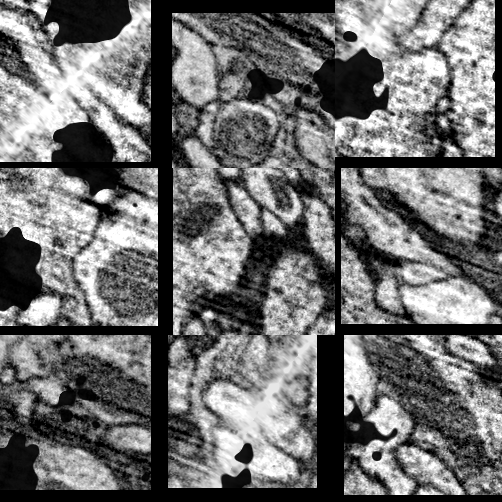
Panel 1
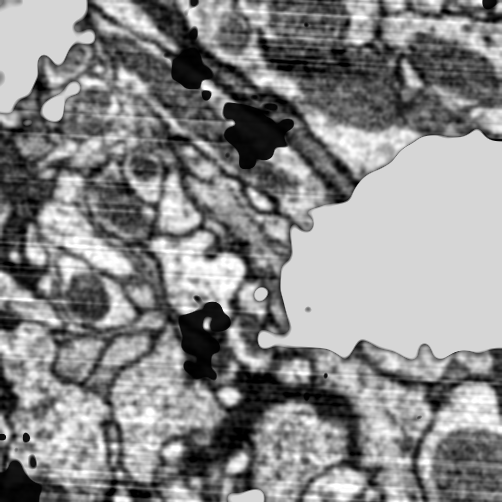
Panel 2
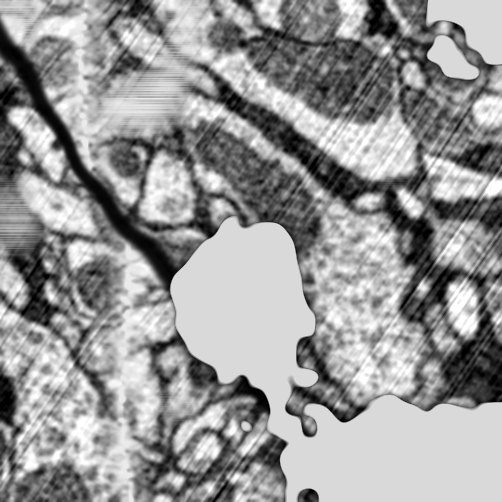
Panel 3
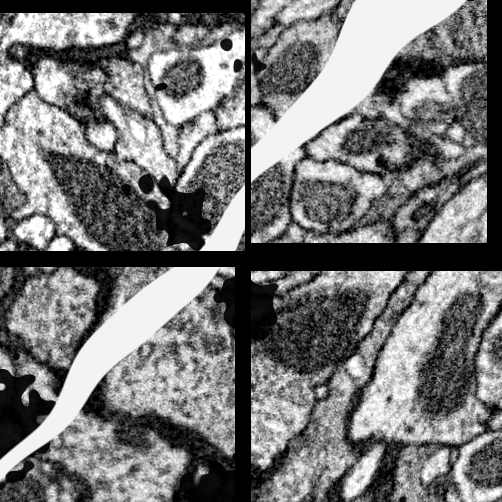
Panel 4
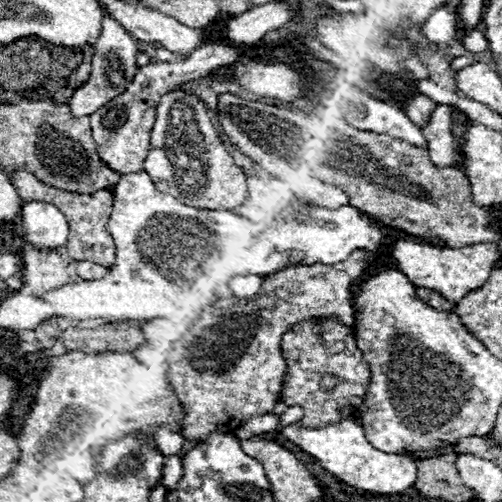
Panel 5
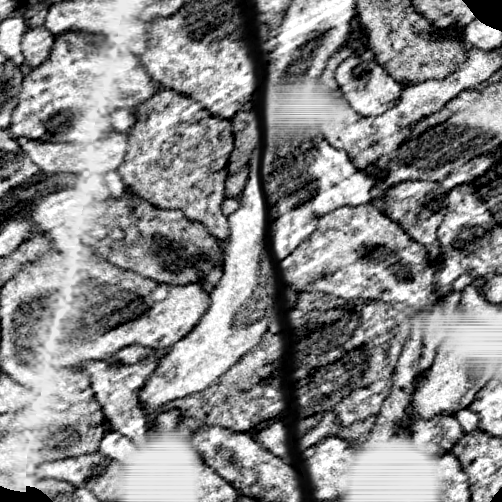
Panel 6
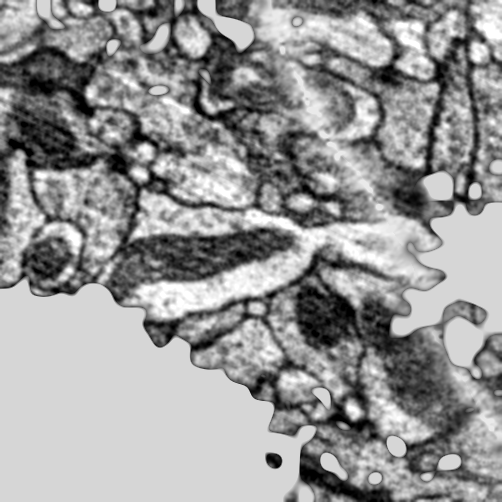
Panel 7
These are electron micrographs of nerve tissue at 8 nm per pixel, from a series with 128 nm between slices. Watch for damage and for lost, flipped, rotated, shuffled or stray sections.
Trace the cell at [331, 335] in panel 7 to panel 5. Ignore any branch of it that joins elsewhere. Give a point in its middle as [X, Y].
[327, 375]

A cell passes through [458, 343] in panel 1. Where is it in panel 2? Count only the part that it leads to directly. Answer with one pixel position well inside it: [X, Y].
[261, 201]

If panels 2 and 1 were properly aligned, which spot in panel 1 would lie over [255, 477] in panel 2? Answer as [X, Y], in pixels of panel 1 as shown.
[266, 304]

